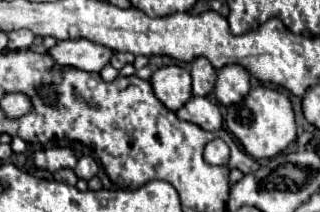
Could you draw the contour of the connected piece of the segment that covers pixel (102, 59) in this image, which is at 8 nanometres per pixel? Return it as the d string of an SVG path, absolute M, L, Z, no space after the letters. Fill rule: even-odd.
M85 39L59 41L47 53L53 57L57 65L71 65L83 71L101 71L113 55L113 51L105 49L103 45L95 45Z

